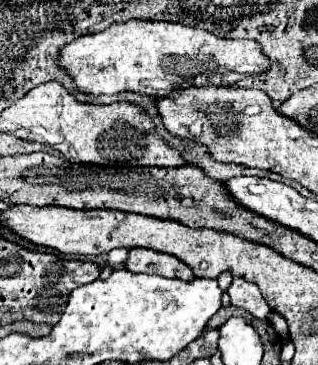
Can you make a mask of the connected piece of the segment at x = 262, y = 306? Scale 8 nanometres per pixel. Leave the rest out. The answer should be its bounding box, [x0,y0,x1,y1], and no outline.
[228,278,270,320]

